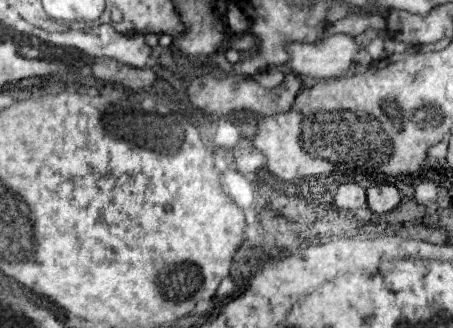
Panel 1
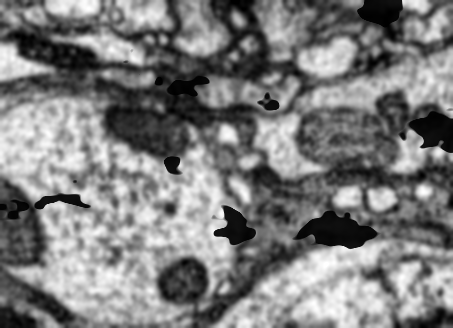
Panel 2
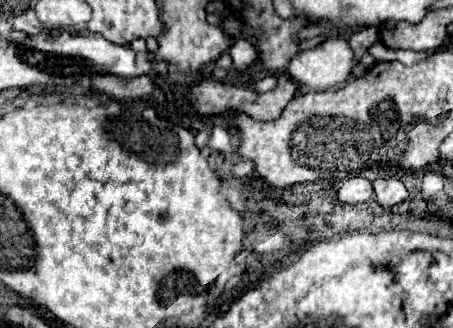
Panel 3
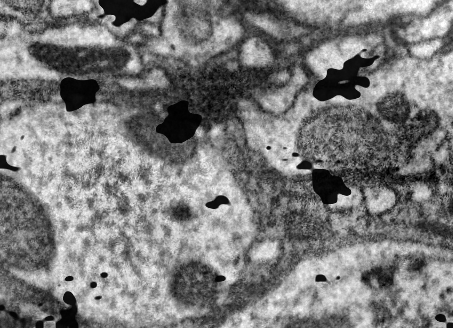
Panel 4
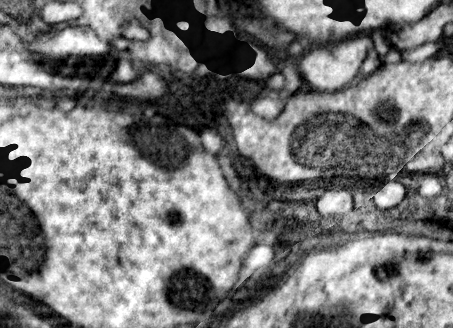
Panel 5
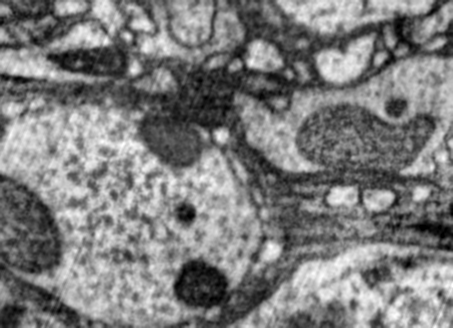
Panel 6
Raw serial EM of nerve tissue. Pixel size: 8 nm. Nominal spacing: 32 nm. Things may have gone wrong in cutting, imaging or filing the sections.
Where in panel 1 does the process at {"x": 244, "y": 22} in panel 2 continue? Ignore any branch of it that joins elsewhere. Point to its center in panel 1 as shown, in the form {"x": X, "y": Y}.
{"x": 237, "y": 21}

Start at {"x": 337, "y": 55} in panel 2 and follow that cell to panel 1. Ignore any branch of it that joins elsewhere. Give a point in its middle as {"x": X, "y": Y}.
{"x": 335, "y": 56}

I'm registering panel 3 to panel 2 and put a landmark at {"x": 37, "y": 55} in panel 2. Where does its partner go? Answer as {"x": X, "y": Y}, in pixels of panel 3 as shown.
{"x": 28, "y": 62}

